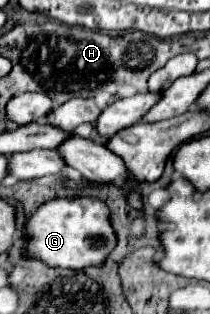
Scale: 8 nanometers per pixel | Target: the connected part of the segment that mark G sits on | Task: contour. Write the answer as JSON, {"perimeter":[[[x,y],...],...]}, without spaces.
{"perimeter":[[[96,197],[52,199],[40,205],[36,215],[26,223],[28,255],[42,259],[54,267],[86,269],[90,265],[104,265],[116,247],[116,231],[110,225],[110,209]]]}

